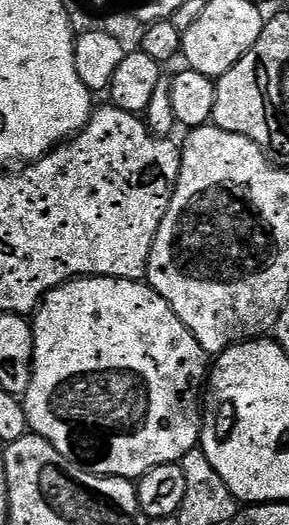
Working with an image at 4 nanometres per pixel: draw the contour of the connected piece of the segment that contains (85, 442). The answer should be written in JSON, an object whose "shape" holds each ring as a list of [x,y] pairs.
{"shape":[[[103,277],[69,279],[67,283],[54,288],[49,295],[44,296],[44,302],[35,312],[31,325],[34,337],[32,380],[30,389],[22,397],[31,434],[40,435],[46,441],[50,441],[50,445],[54,445],[54,449],[58,449],[62,457],[85,467],[90,473],[113,475],[119,479],[133,481],[139,480],[141,475],[158,465],[179,463],[186,453],[197,450],[202,426],[202,392],[210,375],[210,356],[204,352],[202,345],[198,345],[194,333],[190,333],[190,329],[182,325],[178,313],[174,313],[172,306],[155,289],[148,286],[147,282]]]}

